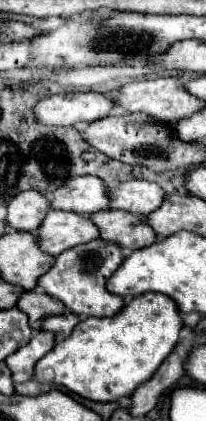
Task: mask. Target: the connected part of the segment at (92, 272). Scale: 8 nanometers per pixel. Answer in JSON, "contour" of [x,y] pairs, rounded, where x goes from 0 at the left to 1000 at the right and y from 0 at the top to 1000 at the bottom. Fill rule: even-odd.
{"contour":[[[471,565],[461,575],[422,575],[364,589],[335,589],[277,608],[267,632],[189,660],[189,684],[209,684],[257,708],[296,713],[354,746],[393,755],[432,751],[549,751],[597,732],[597,708],[568,698],[539,698],[510,684],[510,665],[597,627],[607,603],[578,580]]]}

